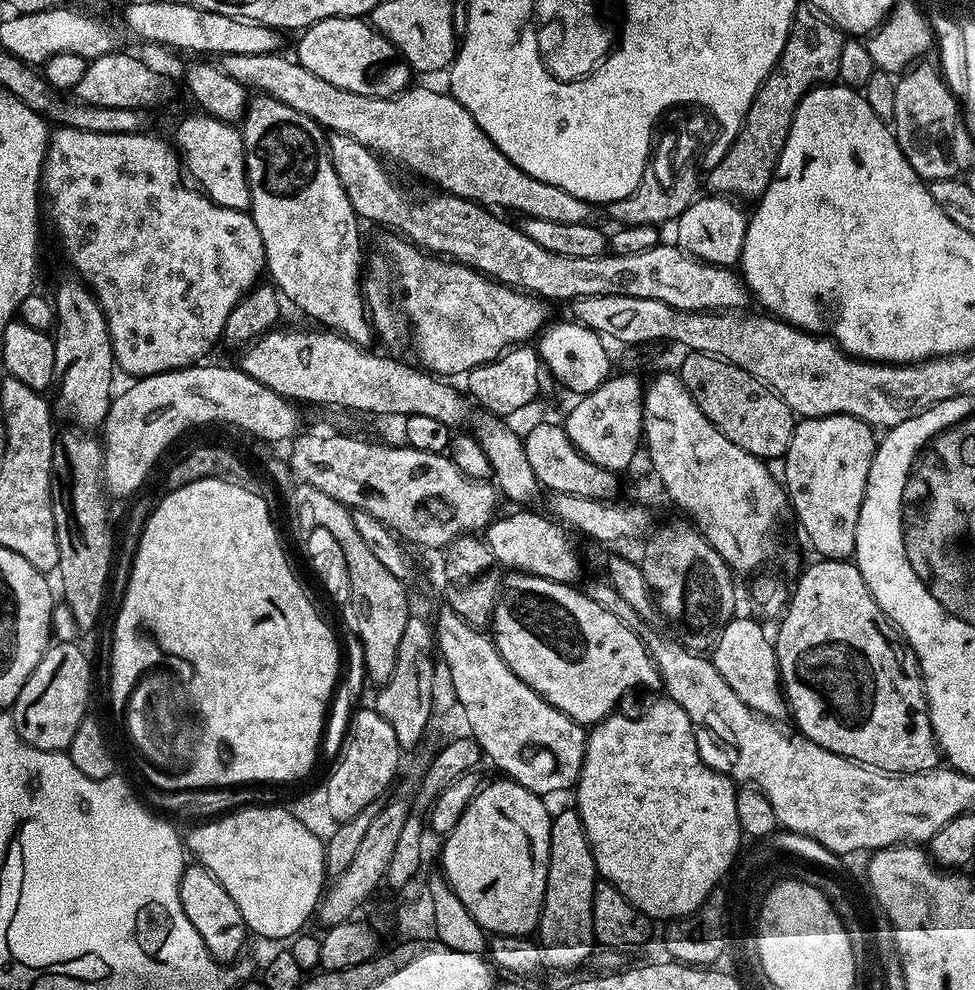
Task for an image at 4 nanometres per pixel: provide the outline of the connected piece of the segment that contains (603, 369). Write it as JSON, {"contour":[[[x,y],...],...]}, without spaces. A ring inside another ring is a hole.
{"contour":[[[576,320],[549,323],[536,342],[541,363],[551,373],[553,379],[576,396],[593,392],[612,374],[612,358],[604,346],[605,341],[599,333]],[[552,324],[552,325],[551,325]],[[604,343],[604,344],[603,344]]]}

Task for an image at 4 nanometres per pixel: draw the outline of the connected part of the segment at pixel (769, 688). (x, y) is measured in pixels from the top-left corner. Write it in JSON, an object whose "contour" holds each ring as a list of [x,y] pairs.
{"contour":[[[737,615],[726,625],[716,647],[711,649],[710,659],[718,674],[726,678],[726,686],[730,686],[730,690],[734,690],[734,694],[738,694],[738,698],[742,698],[742,702],[750,706],[750,710],[760,716],[780,718],[780,715],[785,715],[786,701],[780,687],[776,646],[769,633],[768,636],[764,633],[764,624],[759,619],[748,616]]]}

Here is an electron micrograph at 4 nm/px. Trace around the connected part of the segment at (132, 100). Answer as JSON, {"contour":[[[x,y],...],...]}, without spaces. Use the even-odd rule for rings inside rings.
{"contour":[[[113,50],[88,61],[82,82],[74,89],[79,103],[90,106],[122,106],[123,108],[148,108],[159,100],[164,100],[172,92],[172,84],[160,72],[155,72],[148,64],[143,64],[128,52]]]}

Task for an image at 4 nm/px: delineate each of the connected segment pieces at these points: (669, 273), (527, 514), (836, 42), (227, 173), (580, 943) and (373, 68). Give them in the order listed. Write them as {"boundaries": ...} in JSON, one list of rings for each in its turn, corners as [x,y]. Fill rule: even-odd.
{"boundaries":[[[[333,132],[328,136],[328,153],[330,162],[334,162],[334,174],[338,174],[338,182],[342,182],[342,190],[346,190],[346,198],[350,198],[350,206],[354,206],[361,221],[397,228],[401,237],[429,254],[466,264],[495,278],[499,284],[508,284],[545,301],[629,296],[666,302],[666,306],[687,312],[735,312],[747,309],[748,300],[750,302],[748,288],[731,267],[705,264],[671,243],[659,242],[641,253],[605,254],[594,258],[550,254],[550,250],[542,250],[542,246],[517,225],[515,228],[499,220],[495,216],[497,213],[483,204],[447,194],[424,196],[419,200],[398,181],[392,180],[391,174],[380,165],[377,153],[346,134]]],[[[536,510],[512,511],[516,512],[509,516],[497,515],[486,529],[486,543],[497,565],[504,570],[529,572],[531,576],[541,576],[559,584],[576,582],[580,576],[580,556],[567,536],[569,533],[555,519],[532,512]]],[[[810,2],[796,5],[792,16],[792,28],[784,43],[782,54],[772,68],[772,73],[764,79],[744,120],[740,123],[738,134],[726,150],[722,162],[712,164],[708,172],[709,193],[735,198],[737,201],[755,202],[770,186],[776,175],[776,163],[786,146],[792,119],[801,98],[812,88],[821,87],[838,77],[838,57],[846,36],[831,20],[820,15]]],[[[188,116],[176,128],[174,147],[186,169],[201,192],[218,206],[248,212],[252,206],[248,175],[244,169],[244,137],[236,124],[227,124],[212,116]]],[[[568,806],[559,813],[553,815],[550,826],[550,858],[548,859],[548,877],[546,878],[546,890],[544,891],[544,905],[540,911],[538,925],[538,943],[544,953],[544,963],[552,968],[576,968],[593,959],[594,956],[594,918],[592,907],[594,906],[594,890],[598,883],[598,873],[594,854],[590,842],[586,838],[584,823],[580,813],[575,807]]],[[[331,16],[312,24],[299,33],[300,45],[294,51],[310,74],[334,82],[342,90],[367,96],[397,96],[409,87],[409,64],[395,45],[377,32],[367,19],[359,16]]]]}

